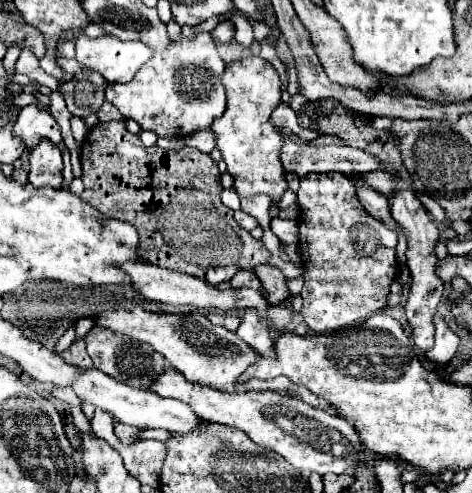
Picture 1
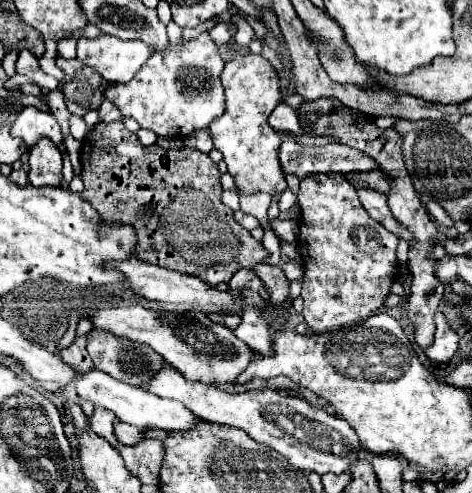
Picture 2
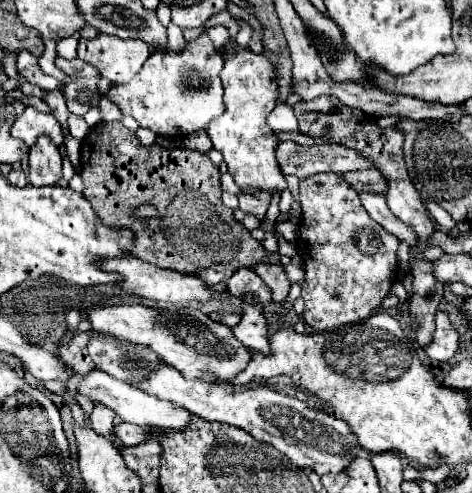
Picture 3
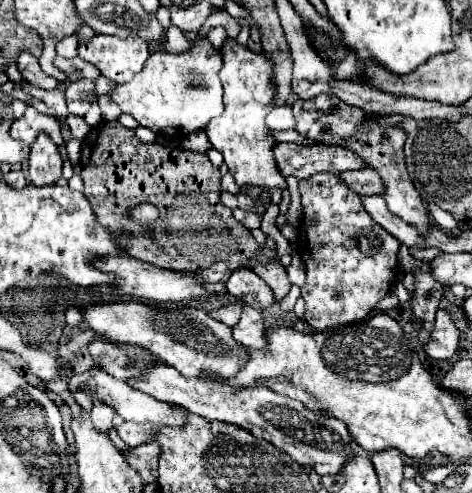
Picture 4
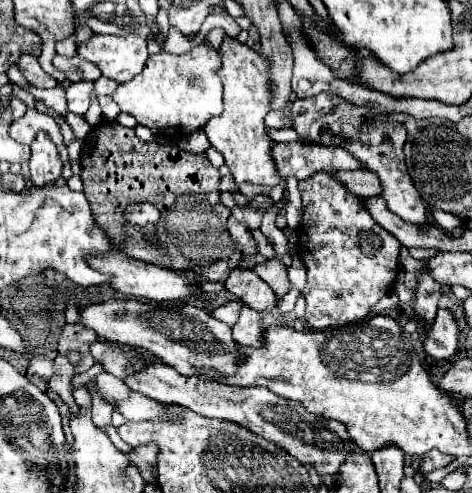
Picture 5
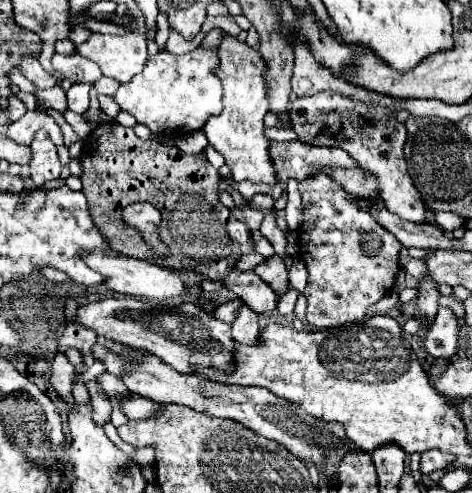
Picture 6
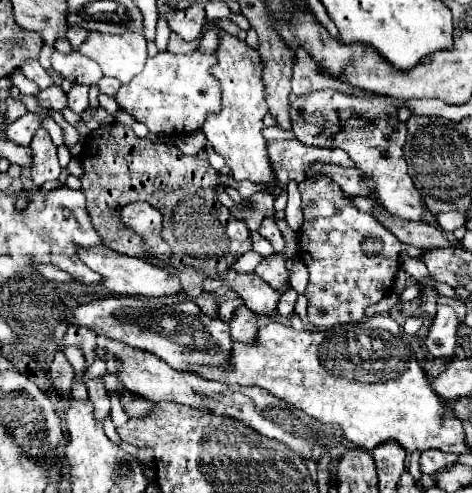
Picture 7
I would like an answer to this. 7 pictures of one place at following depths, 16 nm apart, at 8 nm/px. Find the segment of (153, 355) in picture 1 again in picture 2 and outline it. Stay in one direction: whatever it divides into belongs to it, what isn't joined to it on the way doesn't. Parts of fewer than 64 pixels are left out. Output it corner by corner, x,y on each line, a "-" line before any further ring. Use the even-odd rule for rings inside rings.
92,328
88,332
88,354
94,362
94,368
110,374
112,378
116,378
120,382
132,384
136,388
146,384
146,380
150,376
154,376
160,366
166,366
164,358
160,354
156,354
152,348
148,348
148,346
134,348
130,340
120,340
118,336
112,336
112,332
100,332
96,328

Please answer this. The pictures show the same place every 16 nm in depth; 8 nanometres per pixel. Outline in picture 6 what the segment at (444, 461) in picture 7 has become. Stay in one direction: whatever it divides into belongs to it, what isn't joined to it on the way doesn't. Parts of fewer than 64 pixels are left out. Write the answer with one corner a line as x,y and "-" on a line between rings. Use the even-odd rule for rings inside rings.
436,449
429,450
421,455
420,472
430,474
430,472
434,472
438,468
446,468
454,459
456,460
456,456
454,458
452,454
445,454

